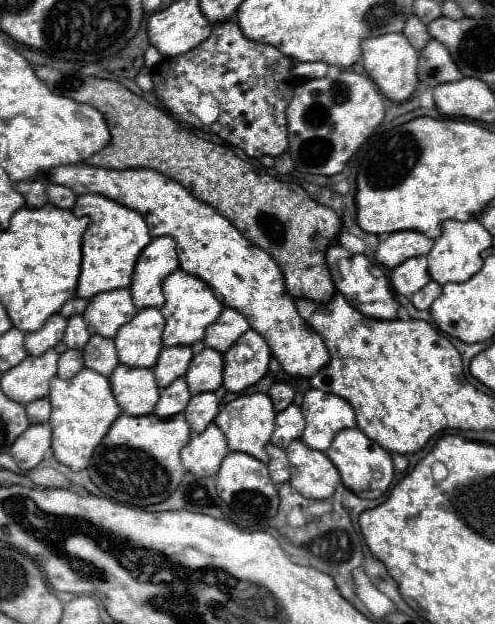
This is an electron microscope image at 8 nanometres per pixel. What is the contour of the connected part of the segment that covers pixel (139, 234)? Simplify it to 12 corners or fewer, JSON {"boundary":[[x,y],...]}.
{"boundary":[[100,194],[72,212],[92,220],[76,296],[128,288],[152,242],[144,218]]}

